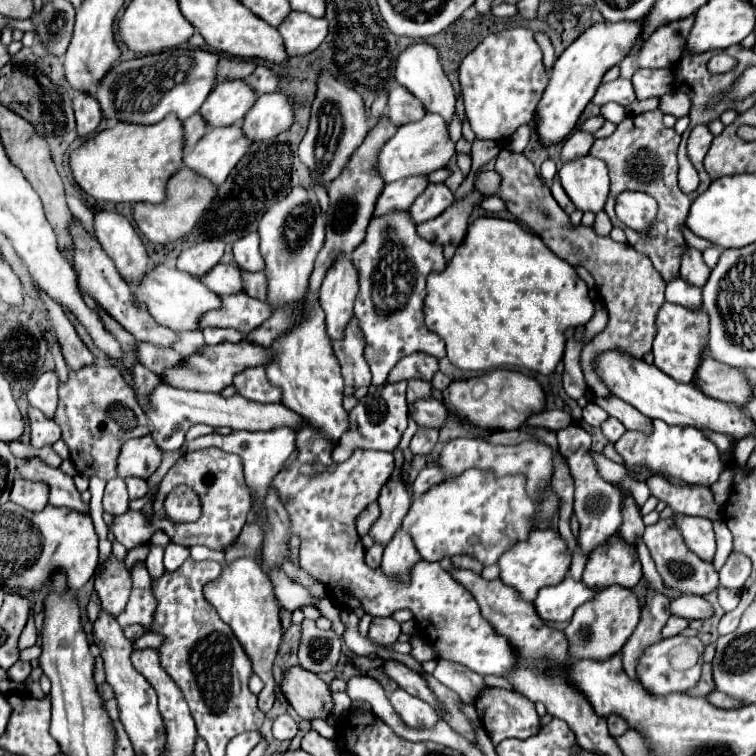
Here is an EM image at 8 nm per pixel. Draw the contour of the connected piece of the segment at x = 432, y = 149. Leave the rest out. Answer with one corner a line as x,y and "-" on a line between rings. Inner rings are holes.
425,114
419,122
411,122
401,126
395,136
391,136
377,156
377,174
381,176
383,184
391,184
395,180
411,178
411,176
425,176
433,170
443,168
449,158
455,154
455,144
447,134
445,120
439,114

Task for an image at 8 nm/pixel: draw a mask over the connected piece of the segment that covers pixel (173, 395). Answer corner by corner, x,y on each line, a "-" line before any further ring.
159,384
151,394
143,396
137,394
133,386
135,398
141,404
143,412
151,420
151,436
155,444
163,450
175,450
181,448
185,442
185,432
193,424
209,424
213,428
217,426
229,426
231,430
249,430
249,432
259,432
259,430
275,430
275,428
293,428
297,430
299,426
307,424
301,416
295,416
287,406
283,404
259,404
251,402
243,396
231,396
223,398
219,394
207,394
207,392
189,392
189,390
179,390
171,388
167,384

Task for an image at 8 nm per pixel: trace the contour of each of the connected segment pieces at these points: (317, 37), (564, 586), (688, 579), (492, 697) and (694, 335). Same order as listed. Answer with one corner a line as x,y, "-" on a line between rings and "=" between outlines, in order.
291,12
283,24
279,24
285,50
289,56
301,56
313,52
327,36
327,20
313,18
305,12
=
569,576
569,580
563,580
557,586
541,588
533,604
545,622
565,622
571,620
581,604
593,600
595,594
593,588
587,588
583,582
571,580
=
665,518
665,520
659,520
653,526
647,526
645,532
643,532
643,540
645,540
645,544
647,544
649,552
651,552
653,562
657,564
657,572
661,574
661,578
663,578
663,582
667,586
677,588
677,590
687,592
687,594
699,594
699,596
705,596
705,594
709,594
711,590
717,588
719,574
715,572
713,564
703,562
699,556
695,556
683,544
681,532
677,530
677,524
675,524
673,518
=
487,686
487,688
483,688
483,692
479,692
479,700
475,700
475,708
479,712
483,728
489,734
493,746
497,746
503,738
521,738
523,740
523,738
537,734
537,730
539,730
539,716
533,708
533,702
527,700
519,692
=
665,302
657,314
657,334
653,340
655,366
675,378
677,382
691,382
701,360
703,338
709,330
709,316
705,312
693,312
679,304

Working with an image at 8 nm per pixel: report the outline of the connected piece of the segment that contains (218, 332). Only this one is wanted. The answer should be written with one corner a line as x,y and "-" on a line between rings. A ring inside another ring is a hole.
205,328
205,344
221,344
221,342
239,342
243,340
241,332
235,332
233,328

